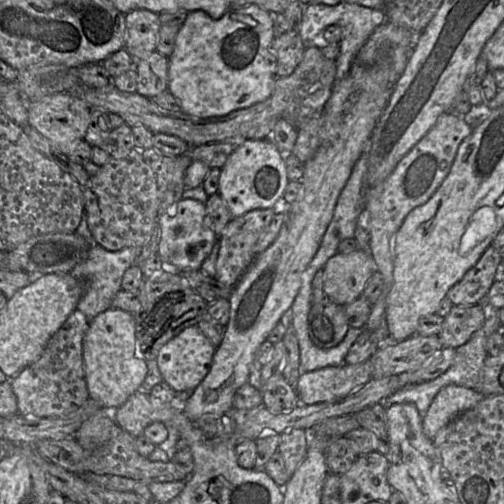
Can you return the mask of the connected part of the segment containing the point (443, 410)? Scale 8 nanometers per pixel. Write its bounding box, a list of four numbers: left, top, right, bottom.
[423,385,485,439]

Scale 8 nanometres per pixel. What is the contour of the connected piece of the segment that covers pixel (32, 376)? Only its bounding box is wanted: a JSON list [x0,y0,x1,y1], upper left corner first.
[11,309,90,417]

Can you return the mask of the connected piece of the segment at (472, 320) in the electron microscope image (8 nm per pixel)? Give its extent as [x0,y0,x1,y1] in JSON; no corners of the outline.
[437,303,488,349]

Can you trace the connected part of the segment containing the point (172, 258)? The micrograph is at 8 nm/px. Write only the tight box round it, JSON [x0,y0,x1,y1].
[158,199,218,271]

